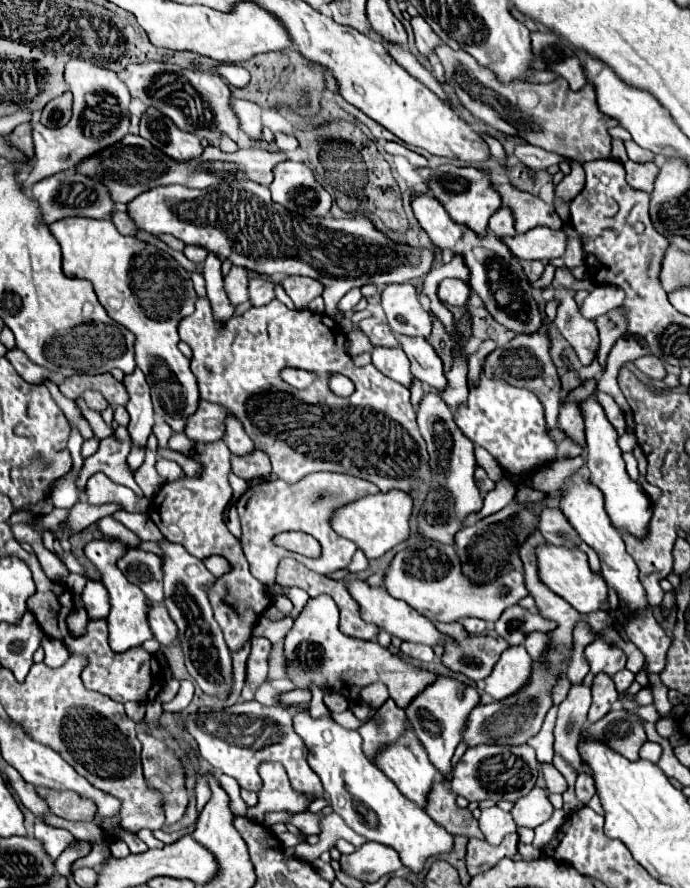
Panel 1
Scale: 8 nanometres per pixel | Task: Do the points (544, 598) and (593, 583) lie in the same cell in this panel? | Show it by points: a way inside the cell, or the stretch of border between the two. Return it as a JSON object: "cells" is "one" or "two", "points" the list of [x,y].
{"cells":"two","points":[[546,543],[539,546],[536,551],[538,575],[542,585],[546,585],[555,594],[567,600],[579,614],[589,615],[602,609]]}

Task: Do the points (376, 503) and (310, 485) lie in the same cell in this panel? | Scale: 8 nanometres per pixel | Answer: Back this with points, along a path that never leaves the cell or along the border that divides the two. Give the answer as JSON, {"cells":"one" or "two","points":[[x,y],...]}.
{"cells":"two","points":[[338,534],[331,526],[332,515],[338,509],[352,504],[355,500],[360,500],[362,497],[370,496],[371,494],[378,494],[380,491]]}

